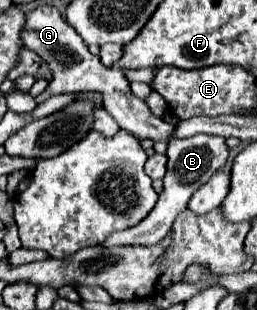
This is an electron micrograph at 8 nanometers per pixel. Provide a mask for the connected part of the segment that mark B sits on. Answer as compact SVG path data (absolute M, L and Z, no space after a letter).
M194 135L188 139L174 139L168 145L166 155L168 155L168 171L164 177L164 191L160 193L158 203L150 211L150 217L146 217L146 221L140 221L138 225L134 225L134 229L124 229L124 231L114 233L114 237L106 239L106 243L102 243L102 247L112 247L112 245L152 247L158 241L162 241L170 233L174 219L186 209L194 191L200 185L204 185L206 181L210 181L214 177L214 173L218 173L226 165L228 145L226 145L226 137L220 137L220 135Z

